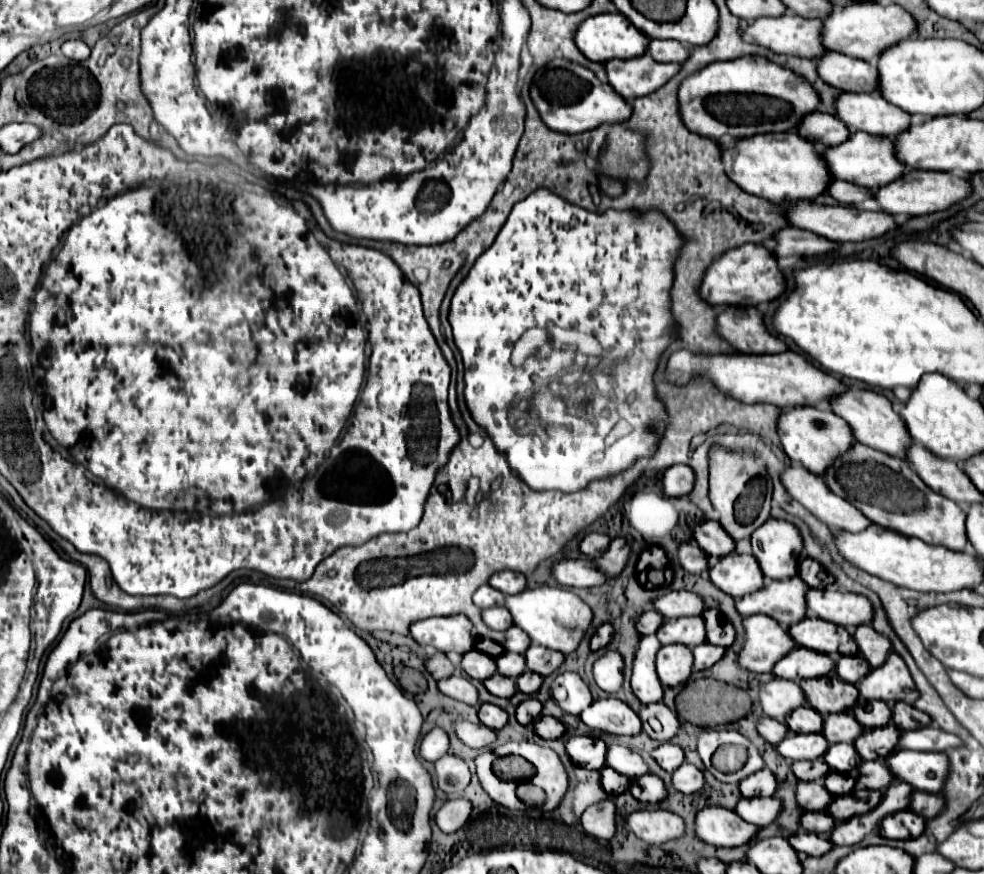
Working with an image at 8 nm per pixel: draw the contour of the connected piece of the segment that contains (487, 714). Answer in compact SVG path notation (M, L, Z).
M483 703L483 707L479 709L479 719L481 719L481 723L483 725L487 725L489 729L495 729L495 731L499 731L499 729L503 729L505 725L507 725L507 713L501 709L501 707L497 707L497 705L491 705L491 703Z

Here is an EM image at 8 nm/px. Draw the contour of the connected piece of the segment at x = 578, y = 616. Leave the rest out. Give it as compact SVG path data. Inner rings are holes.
M539 587L539 589L527 589L519 595L507 597L505 607L511 611L515 625L521 627L535 645L543 645L555 651L561 651L565 655L573 653L583 635L587 633L591 619L593 619L593 611L589 609L589 605L585 601L581 601L575 593L571 593L569 589L563 587Z

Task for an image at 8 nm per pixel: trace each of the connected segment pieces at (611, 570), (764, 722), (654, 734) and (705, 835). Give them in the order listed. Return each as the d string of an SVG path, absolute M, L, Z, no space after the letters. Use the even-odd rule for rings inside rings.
M615 537L611 541L609 549L603 553L603 557L595 559L595 563L597 563L597 567L601 567L601 571L607 571L609 577L617 577L623 571L625 563L627 563L629 551L631 551L631 547L629 547L627 539Z
M767 715L759 719L757 729L759 729L759 733L761 733L769 743L773 743L773 745L781 743L783 737L787 735L787 731L789 731L789 727L787 727L785 723L781 723L781 721L777 721L777 719L771 719L771 717L767 717Z
M665 703L643 705L643 709L639 711L639 717L643 721L643 731L647 731L651 739L657 739L661 743L675 737L681 727L677 713L671 711Z
M705 807L697 813L697 837L715 847L741 847L749 843L761 827L745 823L735 811L725 807Z

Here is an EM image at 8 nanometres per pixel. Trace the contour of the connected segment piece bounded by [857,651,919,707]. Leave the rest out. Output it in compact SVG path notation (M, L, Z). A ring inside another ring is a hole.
M895 651L889 653L885 665L871 669L871 673L861 679L857 687L861 699L879 699L889 703L891 707L897 701L913 703L919 697L905 661Z

